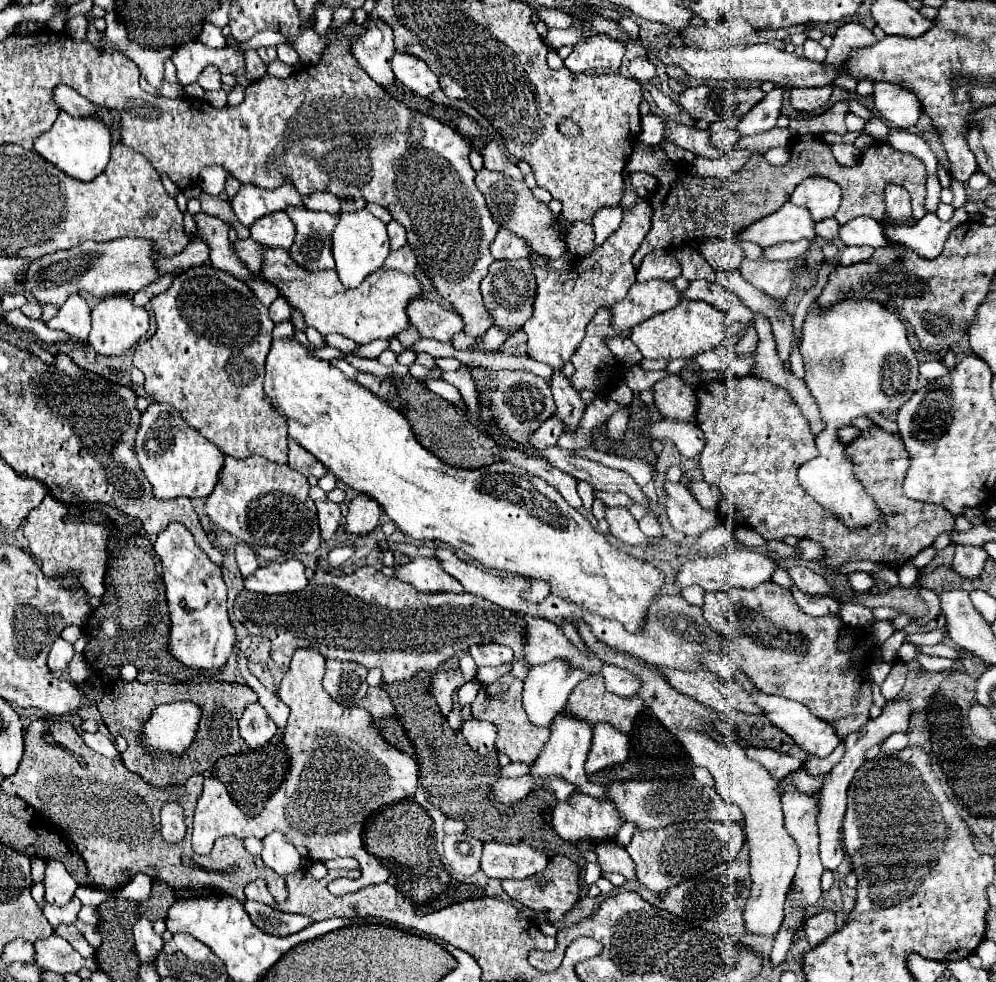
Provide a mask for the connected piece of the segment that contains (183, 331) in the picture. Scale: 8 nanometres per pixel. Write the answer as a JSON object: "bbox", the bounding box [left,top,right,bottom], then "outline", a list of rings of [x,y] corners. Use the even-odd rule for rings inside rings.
{"bbox":[133,263,287,463],"outline":[[[205,263],[205,265],[197,265],[191,267],[183,273],[179,273],[173,281],[173,285],[163,291],[161,295],[157,295],[157,299],[151,301],[151,309],[157,317],[157,333],[147,341],[137,345],[135,355],[133,355],[133,367],[137,367],[143,375],[145,375],[145,383],[143,389],[145,393],[151,397],[151,401],[155,403],[169,403],[171,407],[175,407],[179,411],[179,415],[185,419],[185,423],[189,423],[189,427],[193,427],[195,431],[199,431],[201,435],[205,435],[205,439],[209,439],[211,443],[215,443],[217,447],[221,447],[221,451],[225,455],[231,455],[235,459],[245,459],[249,455],[261,455],[273,463],[287,463],[287,427],[285,427],[285,419],[281,419],[281,415],[277,415],[277,411],[273,411],[273,405],[269,403],[269,399],[265,399],[265,391],[263,391],[263,379],[265,379],[265,357],[269,353],[271,347],[271,331],[273,331],[273,323],[267,315],[267,307],[253,295],[253,291],[239,279],[235,279],[233,275]]]}

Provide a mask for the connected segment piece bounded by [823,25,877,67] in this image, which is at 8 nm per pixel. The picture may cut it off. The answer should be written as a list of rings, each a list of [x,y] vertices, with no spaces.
[[[841,25],[833,35],[833,45],[827,51],[827,59],[823,61],[827,67],[841,67],[845,59],[849,59],[851,51],[863,49],[877,43],[875,35],[863,25]]]

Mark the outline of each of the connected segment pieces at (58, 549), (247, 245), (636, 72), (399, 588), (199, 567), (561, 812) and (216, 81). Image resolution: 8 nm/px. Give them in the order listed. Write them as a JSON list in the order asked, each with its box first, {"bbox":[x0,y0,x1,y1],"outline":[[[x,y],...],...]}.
[{"bbox":[25,493,111,597],"outline":[[[47,493],[43,503],[31,509],[25,519],[25,537],[29,539],[29,549],[37,559],[41,559],[41,569],[45,577],[65,577],[65,571],[75,571],[85,591],[93,597],[101,597],[105,593],[103,579],[109,559],[107,541],[111,535],[111,527],[101,527],[97,523],[65,523],[65,513],[67,507]]]},{"bbox":[233,239,261,273],"outline":[[[237,239],[233,243],[235,247],[235,253],[239,257],[239,261],[253,273],[259,273],[261,271],[261,245],[255,243],[253,239]]]},{"bbox":[627,57,655,83],"outline":[[[637,57],[637,59],[633,59],[627,69],[629,69],[631,77],[633,77],[635,81],[639,81],[639,83],[647,83],[647,81],[651,81],[651,79],[655,77],[655,65],[653,65],[653,61],[647,59],[647,57]]]},{"bbox":[233,567,523,681],"outline":[[[361,567],[357,573],[331,575],[317,571],[309,585],[291,595],[261,595],[247,597],[241,593],[233,605],[235,617],[251,635],[261,635],[271,641],[271,657],[277,667],[287,667],[295,649],[315,649],[325,659],[357,661],[367,669],[379,667],[383,681],[407,681],[419,673],[435,673],[439,665],[451,657],[463,655],[475,643],[501,643],[515,651],[517,661],[523,661],[523,629],[521,621],[509,609],[477,599],[469,593],[419,593],[399,579],[387,579],[373,567]]]},{"bbox":[153,523,237,669],"outline":[[[169,523],[167,529],[157,535],[153,547],[163,565],[163,581],[171,617],[167,653],[175,661],[193,669],[223,667],[233,651],[237,635],[227,617],[227,587],[221,567],[209,561],[209,557],[193,541],[193,535],[189,535],[189,529],[181,523]]]},{"bbox":[551,791,623,841],"outline":[[[575,791],[569,803],[557,803],[551,825],[567,841],[611,841],[623,823],[617,817],[615,805]]]},{"bbox":[197,65,221,91],"outline":[[[213,65],[205,67],[205,71],[201,71],[197,83],[199,83],[205,91],[217,91],[217,89],[221,89],[221,73],[219,73],[219,69],[213,67]]]}]

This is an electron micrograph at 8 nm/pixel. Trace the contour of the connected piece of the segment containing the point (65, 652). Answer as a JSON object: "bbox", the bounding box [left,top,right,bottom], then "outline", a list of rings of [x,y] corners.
{"bbox":[49,637,75,673],"outline":[[[59,637],[59,639],[53,643],[51,651],[49,651],[49,669],[51,669],[53,673],[67,669],[67,665],[69,665],[71,659],[73,659],[73,655],[75,655],[73,645]]]}

